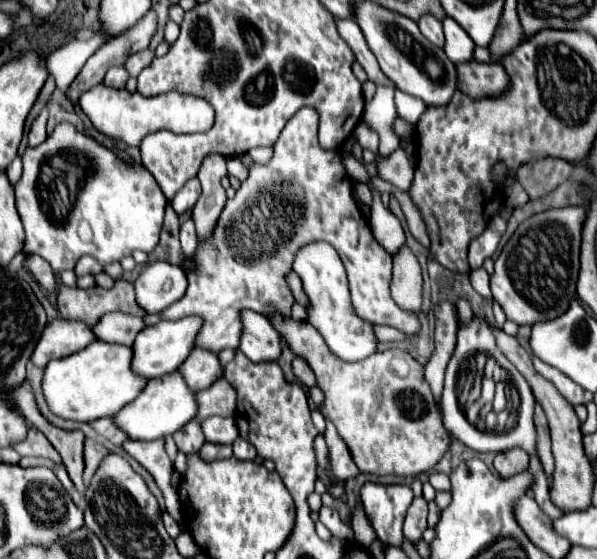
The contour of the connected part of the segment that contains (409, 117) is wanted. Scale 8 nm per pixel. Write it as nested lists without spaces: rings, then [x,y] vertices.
[[[395,90],[395,108],[397,108],[397,116],[403,118],[407,124],[415,124],[419,116],[427,110],[423,100],[415,100],[413,96],[407,96],[405,92],[399,90]]]

